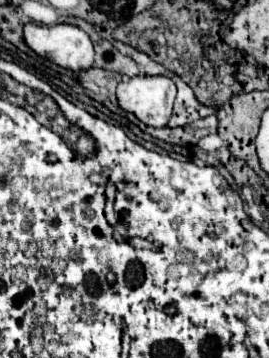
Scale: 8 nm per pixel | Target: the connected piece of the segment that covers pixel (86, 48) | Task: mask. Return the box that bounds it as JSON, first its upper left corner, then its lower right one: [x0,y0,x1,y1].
[24,25,94,71]

